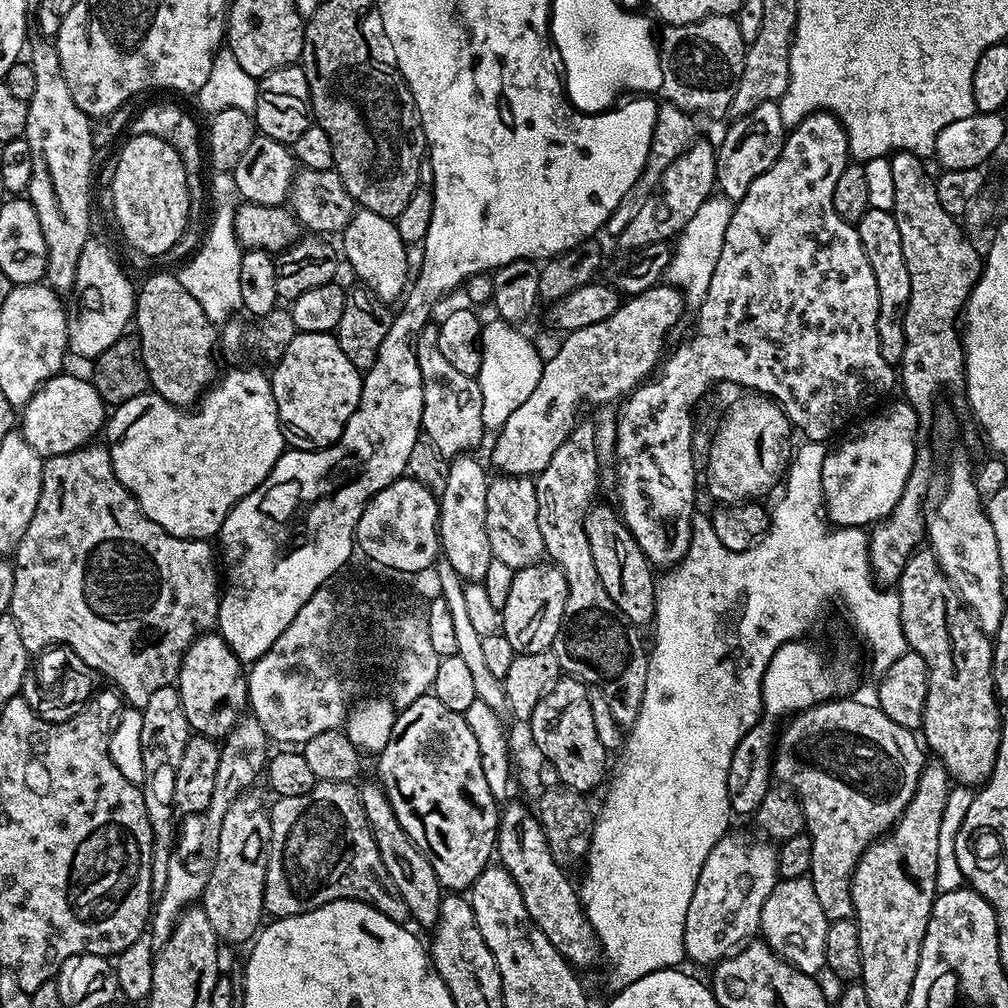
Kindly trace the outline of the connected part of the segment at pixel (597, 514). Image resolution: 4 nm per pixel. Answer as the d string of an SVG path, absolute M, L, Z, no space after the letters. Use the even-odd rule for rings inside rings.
M593 503L588 509L588 517L584 520L586 526L586 536L590 538L590 554L594 554L594 566L598 569L598 578L602 578L602 586L606 586L606 594L614 598L614 606L622 610L624 617L630 623L637 626L643 624L651 625L656 615L656 589L658 587L657 577L652 577L654 573L653 565L642 554L638 542L630 534L630 530L624 525L624 517L620 515L615 507L608 504Z

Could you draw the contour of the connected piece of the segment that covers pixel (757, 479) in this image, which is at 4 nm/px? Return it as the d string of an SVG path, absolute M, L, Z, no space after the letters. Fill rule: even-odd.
M747 394L728 408L708 448L708 492L716 502L752 502L781 483L790 464L788 439L794 435L788 415L775 400Z

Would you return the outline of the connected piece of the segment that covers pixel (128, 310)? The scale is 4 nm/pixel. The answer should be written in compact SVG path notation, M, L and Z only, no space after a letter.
M89 238L82 244L82 254L78 258L76 275L76 309L71 309L68 318L68 351L74 357L81 356L88 362L95 361L120 336L129 331L136 311L136 292L134 284L128 281L126 273L120 269L116 256L96 238Z

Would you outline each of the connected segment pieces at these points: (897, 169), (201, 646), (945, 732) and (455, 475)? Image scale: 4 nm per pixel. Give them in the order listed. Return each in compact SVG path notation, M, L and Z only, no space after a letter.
M894 152L890 159L894 170L894 212L899 217L898 230L902 234L902 255L906 257L906 270L910 270L910 302L904 315L906 346L898 365L898 384L901 389L904 387L903 399L917 413L925 414L933 411L932 403L940 388L964 384L964 346L958 331L958 321L972 293L972 287L980 277L982 256L979 251L976 253L975 246L967 240L969 237L962 231L957 217L946 214L942 202L938 202L936 182L933 173L924 169L925 161L913 152Z
M212 630L197 636L196 641L185 650L180 663L178 691L189 729L217 742L230 734L248 708L245 665L230 650L228 643Z
M917 550L908 557L898 581L898 595L906 642L911 651L922 654L928 667L923 743L943 764L949 777L960 783L957 785L983 785L994 770L1002 723L1001 705L992 681L989 633L976 625L976 619L931 550Z
M465 454L462 456L453 456L448 461L448 473L446 474L446 490L442 490L438 494L440 501L440 550L443 559L450 562L450 566L454 566L456 573L460 575L460 579L465 582L482 582L486 578L486 569L490 567L493 560L493 554L490 550L490 537L486 534L486 490L488 489L489 473L484 473L484 468L475 460L475 455Z

